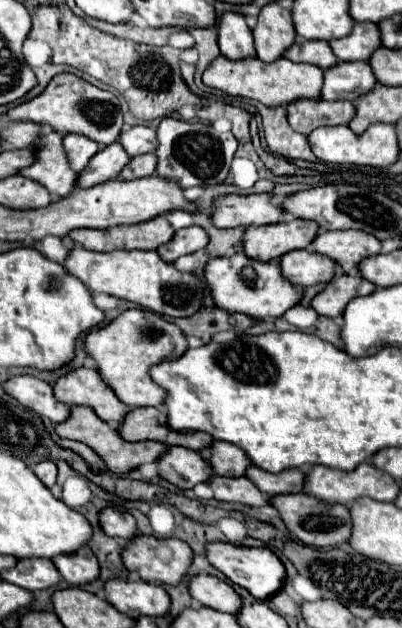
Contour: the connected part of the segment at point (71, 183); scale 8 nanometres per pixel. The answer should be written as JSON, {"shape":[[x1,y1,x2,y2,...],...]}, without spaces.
{"shape":[[48,130,38,140,34,154,36,154,34,166,24,170,22,176,32,178,42,186,46,186,54,200,70,196,78,186,78,172,74,172,68,164,62,146,62,136,54,130]]}

